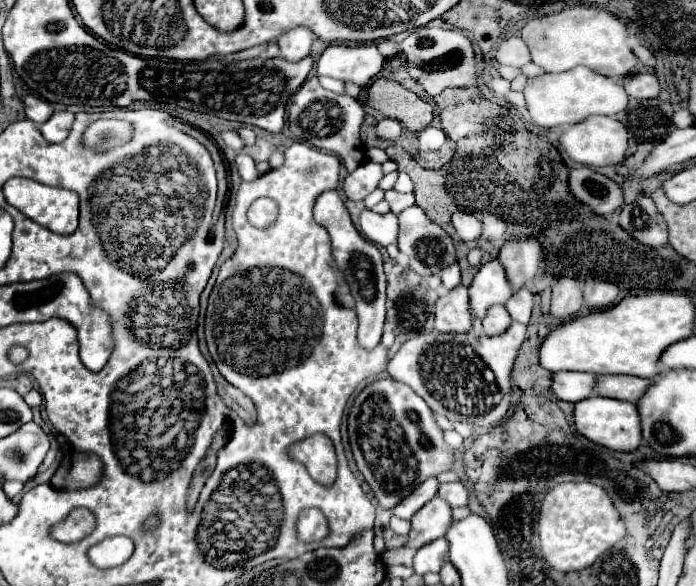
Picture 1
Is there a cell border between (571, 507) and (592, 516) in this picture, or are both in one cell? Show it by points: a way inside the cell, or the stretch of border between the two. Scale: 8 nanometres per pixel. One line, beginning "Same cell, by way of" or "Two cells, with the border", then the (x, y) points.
Same cell, by way of (582, 508)

